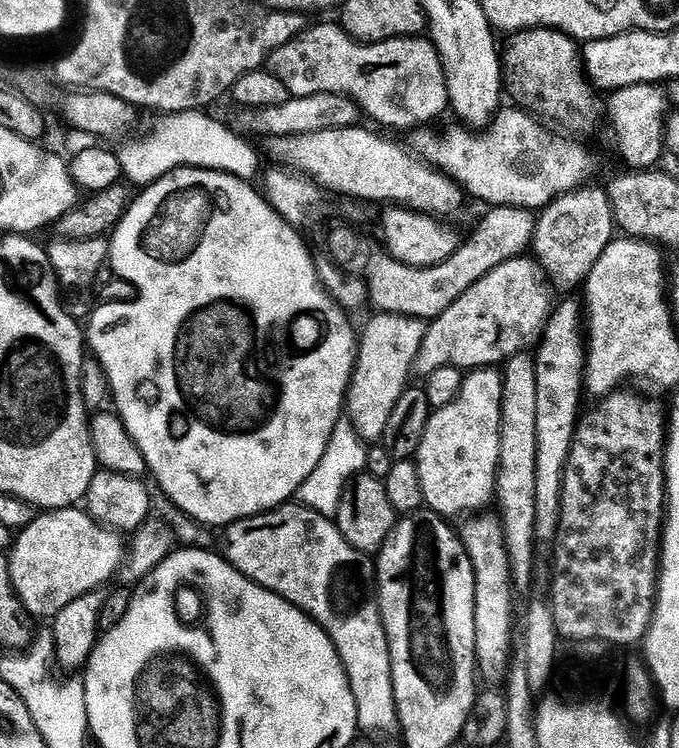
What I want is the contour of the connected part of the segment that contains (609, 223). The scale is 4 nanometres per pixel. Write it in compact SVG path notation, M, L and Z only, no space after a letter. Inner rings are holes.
M586 186L548 204L538 216L534 256L556 289L570 290L587 279L602 251L616 236L615 219L605 189Z

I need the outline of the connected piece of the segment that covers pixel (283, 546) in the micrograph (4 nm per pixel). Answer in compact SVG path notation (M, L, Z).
M289 502L259 516L245 516L227 525L228 563L235 566L243 576L266 590L289 600L296 608L301 608L307 616L321 624L326 634L334 642L340 660L348 671L350 690L358 706L358 722L363 731L380 732L397 723L394 682L392 681L392 659L386 630L380 613L380 598L376 586L376 565L367 552L360 552L340 533L329 517L318 514L296 502Z

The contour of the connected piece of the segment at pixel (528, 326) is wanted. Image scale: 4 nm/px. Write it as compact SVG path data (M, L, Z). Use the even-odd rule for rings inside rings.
M505 264L498 266L483 276L450 310L428 324L428 333L422 342L422 350L416 359L415 375L420 378L427 378L434 370L442 370L442 366L454 366L461 370L483 370L504 366L512 356L519 353L527 340L532 340L541 335L549 318L530 318L530 314L522 312L518 306L510 306L506 298L508 288L508 267ZM486 304L486 318L488 322L478 322L480 308ZM502 318L502 334L504 338L496 338L492 332L488 334L488 328L496 330L496 322Z

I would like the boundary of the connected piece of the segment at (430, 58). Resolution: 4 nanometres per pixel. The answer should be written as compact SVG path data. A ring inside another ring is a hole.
M339 23L316 24L305 27L293 40L286 42L270 57L270 71L286 82L289 97L314 94L348 96L372 120L384 128L419 129L428 126L435 116L449 111L448 83L440 55L431 39L423 35L401 36L398 40L383 40L380 44L362 44L352 39Z

